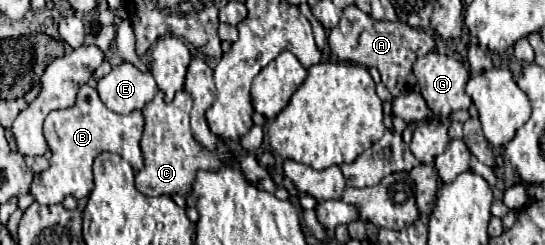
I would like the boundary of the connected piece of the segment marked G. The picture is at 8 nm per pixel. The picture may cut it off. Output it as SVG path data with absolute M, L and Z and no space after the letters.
M428 52L426 56L420 56L414 62L414 74L418 78L418 90L434 114L448 116L454 110L468 110L468 106L472 104L470 96L464 92L464 86L468 82L468 70L464 68L462 62L448 58L444 54Z

